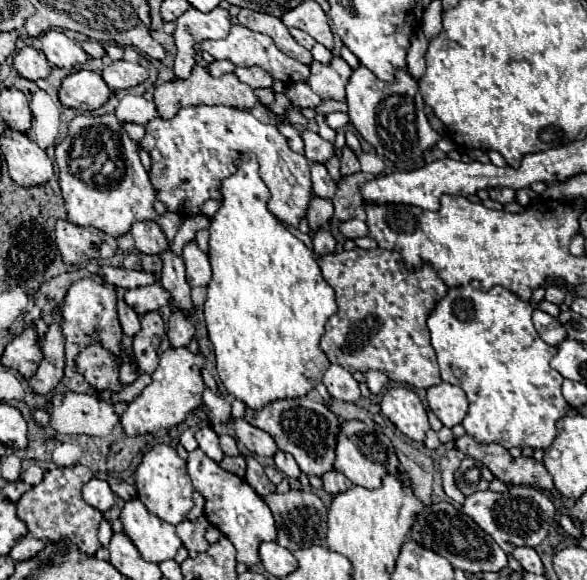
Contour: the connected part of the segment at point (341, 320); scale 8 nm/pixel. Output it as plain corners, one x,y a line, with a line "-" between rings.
355,248
351,252
319,256
317,264
327,284
335,290
335,302
339,308
339,312
329,318
325,326
325,334
321,336
319,342
319,348
325,352
329,362
341,364
349,372
355,370
367,372
371,368
383,370
391,380
419,386
419,388
435,386
441,382
437,356
433,352
425,320
429,310
435,306
435,302
447,294
447,284
437,276
437,272
429,262
423,262
421,268
411,270
409,266
405,266
397,250

